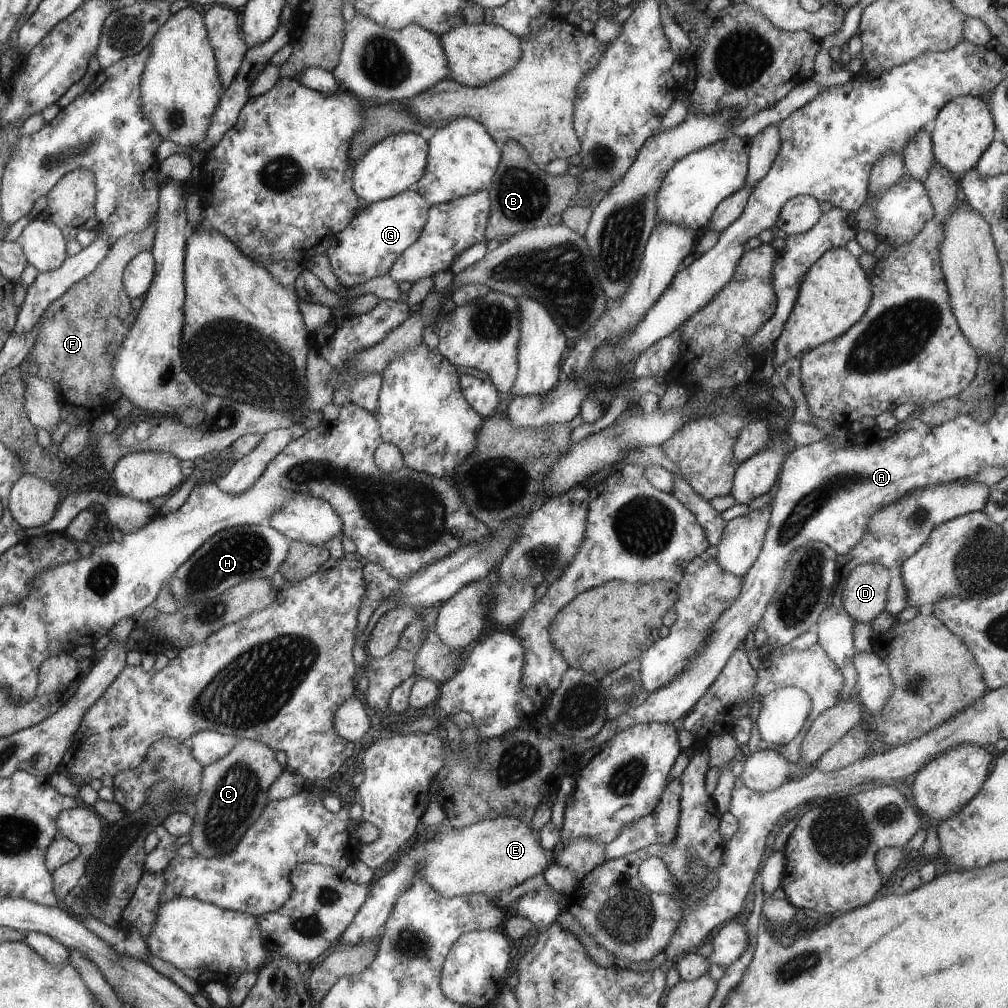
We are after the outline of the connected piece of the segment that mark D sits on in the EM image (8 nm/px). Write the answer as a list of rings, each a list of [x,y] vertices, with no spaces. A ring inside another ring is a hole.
[[[878,564],[856,566],[846,576],[842,601],[852,621],[871,624],[885,611],[889,583],[889,570]]]

